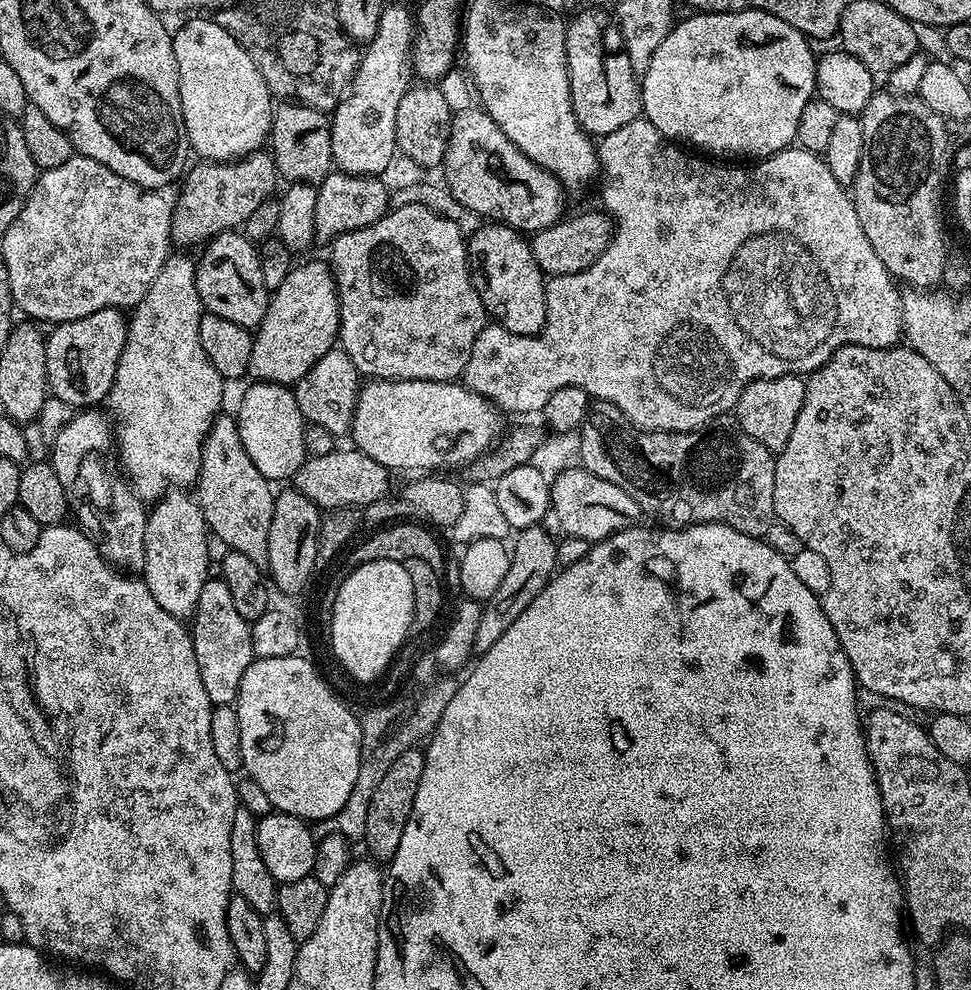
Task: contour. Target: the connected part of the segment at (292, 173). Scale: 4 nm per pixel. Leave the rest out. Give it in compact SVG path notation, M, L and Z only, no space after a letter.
M280 102L272 114L270 155L276 164L279 179L284 182L319 182L326 175L326 166L332 164L330 134L332 125L325 113L317 108L295 102Z

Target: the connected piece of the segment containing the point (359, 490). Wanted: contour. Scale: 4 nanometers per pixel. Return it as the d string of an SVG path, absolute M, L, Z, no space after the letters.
M337 447L336 451L321 456L308 456L304 465L299 468L294 477L295 491L301 492L310 502L314 502L321 510L331 510L334 508L355 508L363 509L363 504L376 504L388 492L388 476L390 470L382 466L374 458L370 458L365 452L357 450L355 447Z

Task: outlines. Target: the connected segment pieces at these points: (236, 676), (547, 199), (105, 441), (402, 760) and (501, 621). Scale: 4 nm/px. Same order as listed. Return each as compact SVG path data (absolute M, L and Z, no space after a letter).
M210 578L198 594L196 610L190 617L190 631L194 658L198 658L198 674L202 674L202 686L206 686L206 698L213 706L235 705L236 695L242 686L242 674L252 665L252 625L238 614L230 595L230 589L222 578Z
M483 107L455 113L442 165L443 183L466 206L485 221L505 224L521 234L535 234L556 224L565 215L565 185L538 162L530 162L485 112Z
M91 408L91 409L83 409L76 415L74 418L70 419L58 432L54 444L52 446L52 456L50 456L50 463L55 468L55 473L58 474L58 478L61 479L62 488L66 491L67 500L69 502L69 507L71 511L78 516L77 523L79 527L91 538L95 539L96 546L99 552L104 556L105 560L110 564L118 567L119 569L128 571L128 572L136 572L139 571L145 564L145 530L148 525L147 518L147 507L145 501L141 500L135 491L133 491L131 483L127 480L127 477L122 473L119 459L115 456L116 454L116 446L114 443L114 430L109 420L109 417L105 414L105 416L98 412L99 409Z
M409 746L398 753L383 775L382 782L375 787L373 797L370 798L362 844L368 847L367 855L373 861L391 862L398 850L398 842L402 842L402 830L406 830L406 822L414 806L414 794L418 794L418 782L422 782L424 769L425 749L416 747L418 746Z
M544 526L534 528L522 528L515 533L514 541L510 548L510 570L506 570L506 578L502 578L502 586L490 594L490 598L483 601L480 614L480 625L474 634L473 653L479 654L490 650L514 622L518 622L518 614L538 598L538 594L547 586L548 581L552 579L557 571L556 546L557 541L552 540L550 533L544 529Z

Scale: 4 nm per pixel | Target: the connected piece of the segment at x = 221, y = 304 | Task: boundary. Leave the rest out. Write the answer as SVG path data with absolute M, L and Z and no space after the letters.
M225 230L216 233L203 245L204 253L195 261L196 285L201 305L215 316L230 318L238 326L255 330L268 309L270 290L262 282L260 253L253 241L244 237L243 231Z

